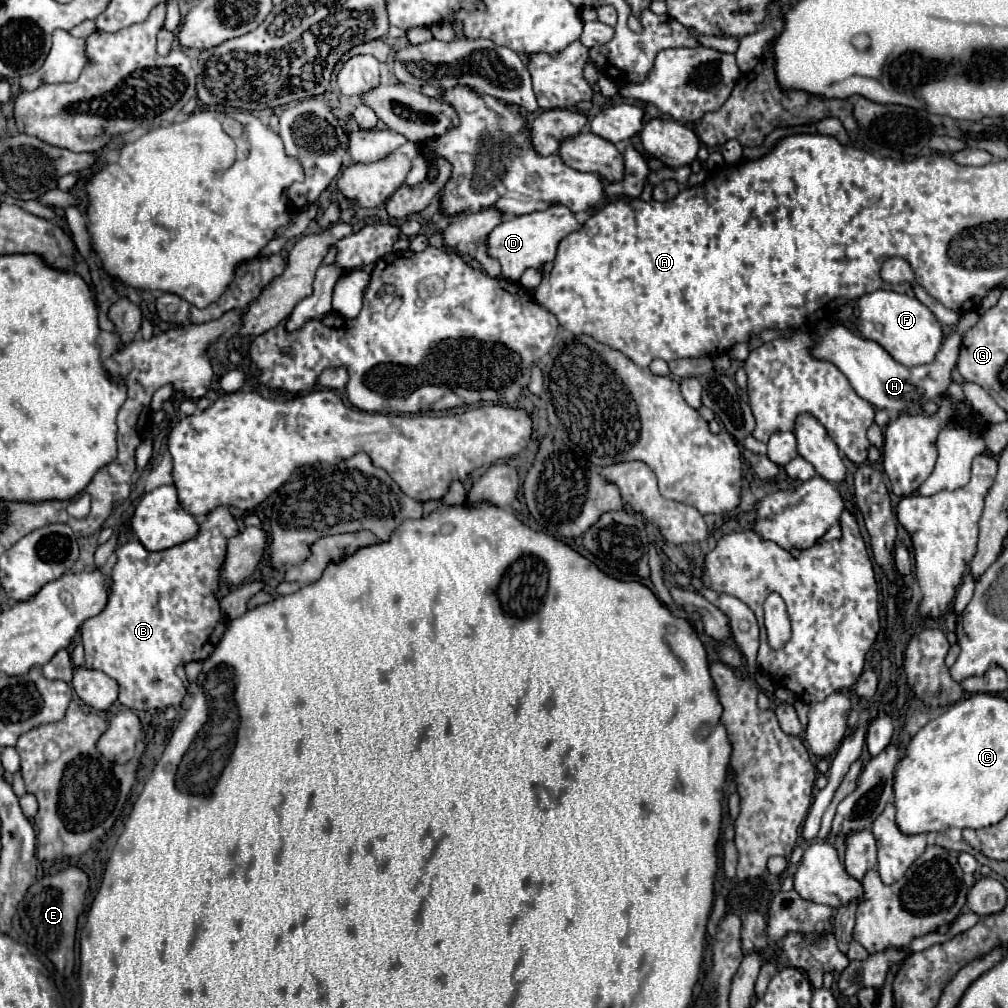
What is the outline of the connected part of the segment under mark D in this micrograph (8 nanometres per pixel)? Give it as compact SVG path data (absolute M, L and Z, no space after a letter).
M551 205L545 211L537 211L521 217L507 217L501 225L497 225L489 233L489 255L499 259L505 279L519 281L525 269L529 267L539 269L545 263L553 261L559 241L569 233L573 233L575 229L581 229L581 223L565 205Z

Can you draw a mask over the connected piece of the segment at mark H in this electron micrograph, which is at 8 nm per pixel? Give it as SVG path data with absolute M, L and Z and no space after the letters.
M975 311L963 313L959 317L955 331L945 339L945 345L939 349L935 361L927 363L927 365L905 367L905 365L897 363L879 343L863 339L861 335L851 333L843 325L831 325L831 323L821 323L817 327L821 339L813 347L813 355L817 359L827 359L827 361L835 363L849 379L855 393L859 397L863 397L865 401L869 401L873 407L885 409L885 411L895 411L895 413L899 413L899 411L921 413L921 407L927 401L937 399L947 391L947 387L951 383L951 371L957 363L963 333L967 329L971 329L977 321L979 321L979 313L975 313Z

